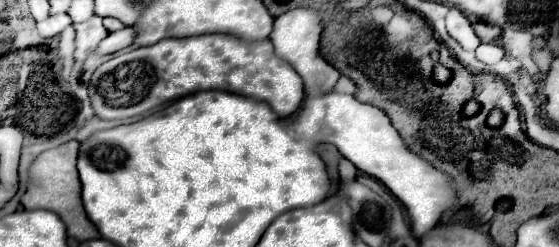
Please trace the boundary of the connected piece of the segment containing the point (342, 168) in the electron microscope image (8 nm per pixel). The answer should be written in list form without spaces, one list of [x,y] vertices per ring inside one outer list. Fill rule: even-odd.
[[[341,160],[341,164],[339,164],[339,174],[341,174],[341,186],[345,186],[345,184],[351,184],[351,182],[355,180],[357,168],[355,168],[349,160]]]

